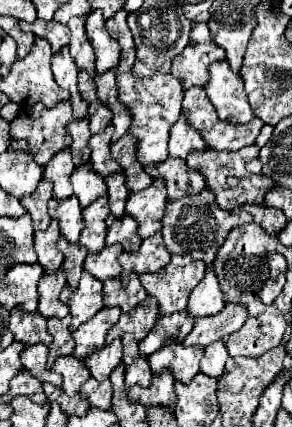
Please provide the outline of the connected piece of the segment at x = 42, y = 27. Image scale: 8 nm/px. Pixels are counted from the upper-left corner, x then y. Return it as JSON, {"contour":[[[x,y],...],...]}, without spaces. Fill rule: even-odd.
{"contour":[[[35,19],[33,23],[19,21],[19,27],[23,31],[31,31],[37,37],[47,39],[53,47],[53,53],[59,53],[61,47],[69,43],[69,27],[61,25],[61,23],[55,23],[55,21],[41,21],[41,19]]]}

